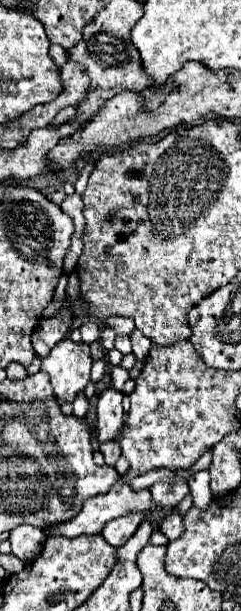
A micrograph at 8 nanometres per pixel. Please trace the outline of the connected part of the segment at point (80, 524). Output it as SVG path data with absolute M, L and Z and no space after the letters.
M116 482L110 492L98 494L94 498L88 498L80 510L78 516L74 516L70 522L60 522L58 526L48 526L44 534L50 536L66 536L76 538L80 534L98 534L102 532L104 524L112 518L124 516L130 510L142 510L148 512L152 506L150 490L138 490L134 492L128 484Z

